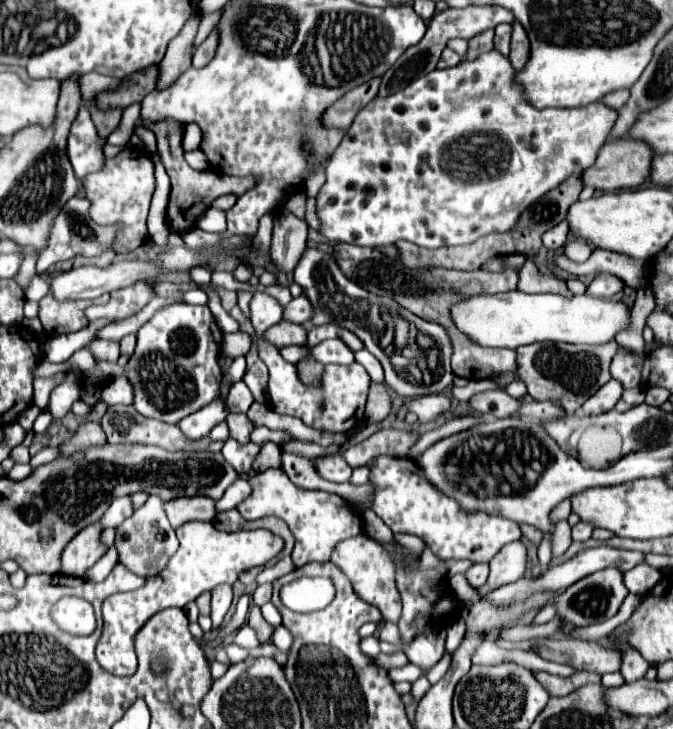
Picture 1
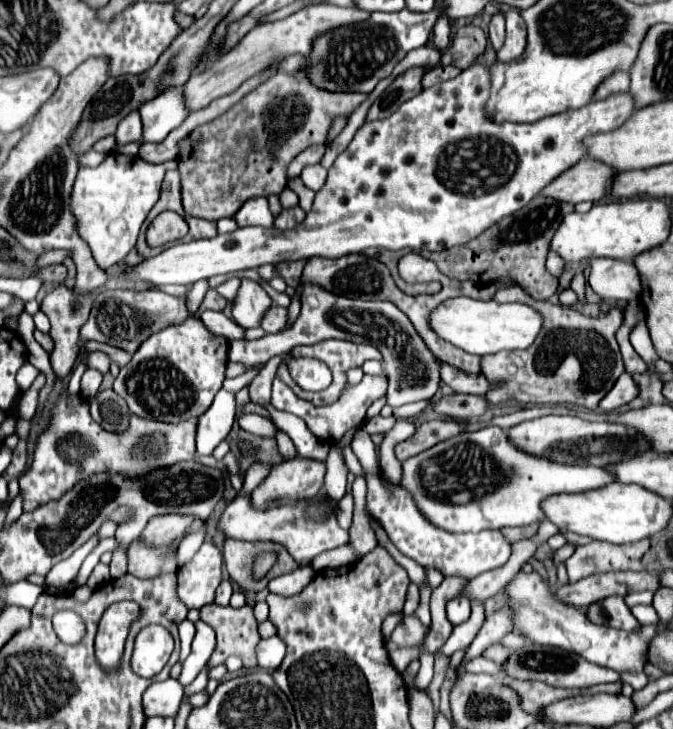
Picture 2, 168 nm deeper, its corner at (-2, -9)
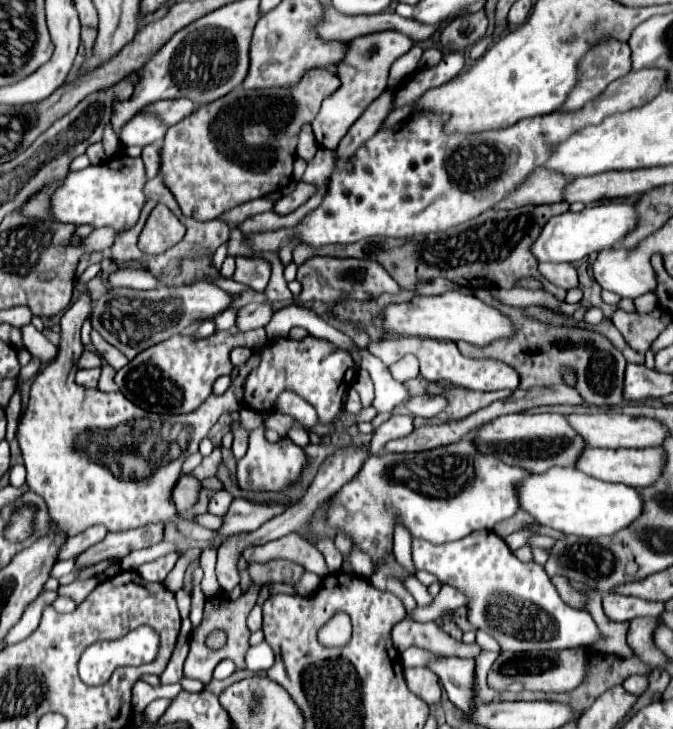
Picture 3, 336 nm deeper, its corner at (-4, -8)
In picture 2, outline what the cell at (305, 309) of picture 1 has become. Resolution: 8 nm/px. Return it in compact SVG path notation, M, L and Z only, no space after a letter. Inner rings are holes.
M273 305L271 311L267 311L267 315L263 317L263 329L265 333L279 333L285 329L289 319L289 311L285 307L277 307Z

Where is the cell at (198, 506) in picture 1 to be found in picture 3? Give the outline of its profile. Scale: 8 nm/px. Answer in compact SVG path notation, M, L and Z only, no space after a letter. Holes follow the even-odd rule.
M149 524L145 528L107 534L99 544L87 548L75 558L75 568L93 566L107 558L123 558L133 550L141 550L141 548L159 544L163 538L163 528L165 528L163 524Z

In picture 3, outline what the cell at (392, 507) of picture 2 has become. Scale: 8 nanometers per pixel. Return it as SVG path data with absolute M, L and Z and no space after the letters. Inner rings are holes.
M479 530L457 542L441 546L425 540L413 540L413 562L417 570L427 570L435 574L439 582L465 594L469 600L469 624L493 636L501 650L561 650L591 646L599 640L599 630L591 614L565 604L543 566L521 562L495 532Z

